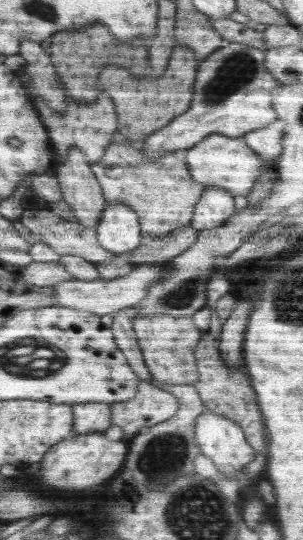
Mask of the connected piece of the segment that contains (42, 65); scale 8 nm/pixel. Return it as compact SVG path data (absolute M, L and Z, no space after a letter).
M22 38L20 55L28 61L26 74L30 78L32 90L56 112L66 110L66 97L64 89L60 87L62 83L56 74L54 65L50 60L48 52L44 51L44 44L29 42L30 38Z

